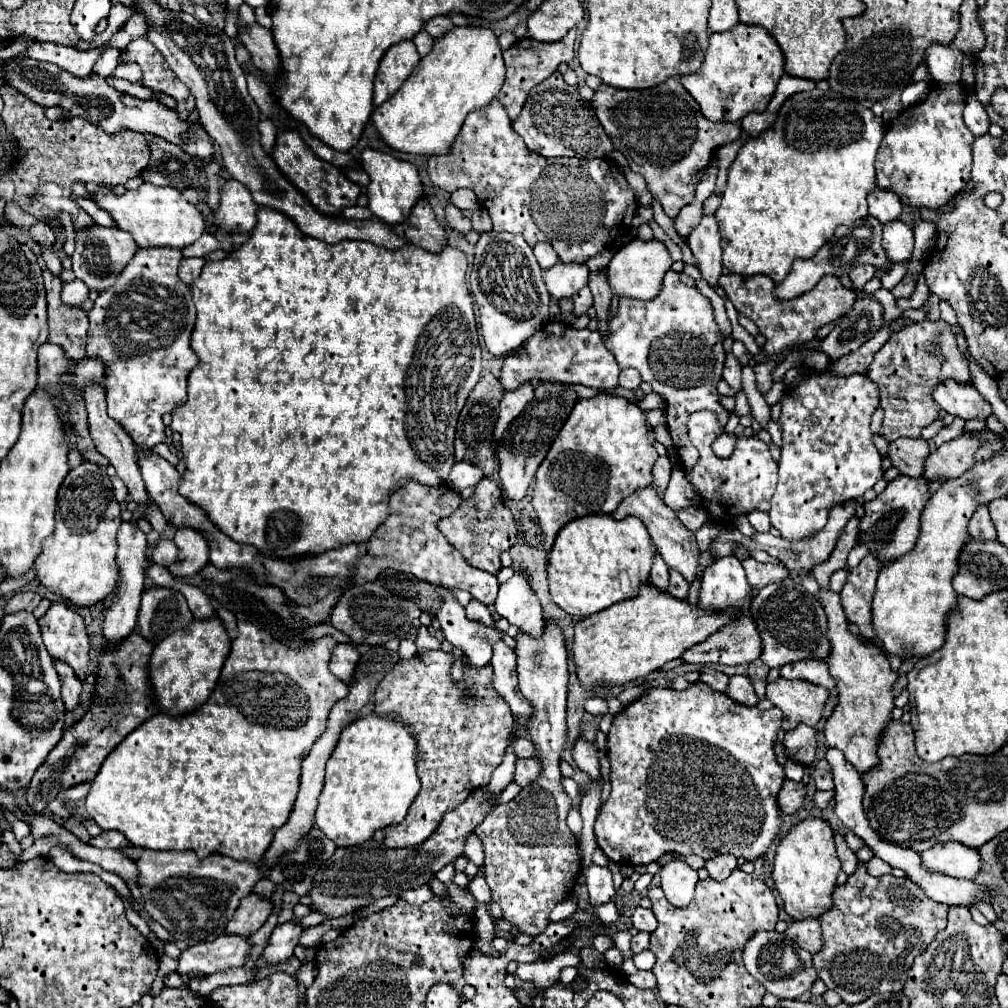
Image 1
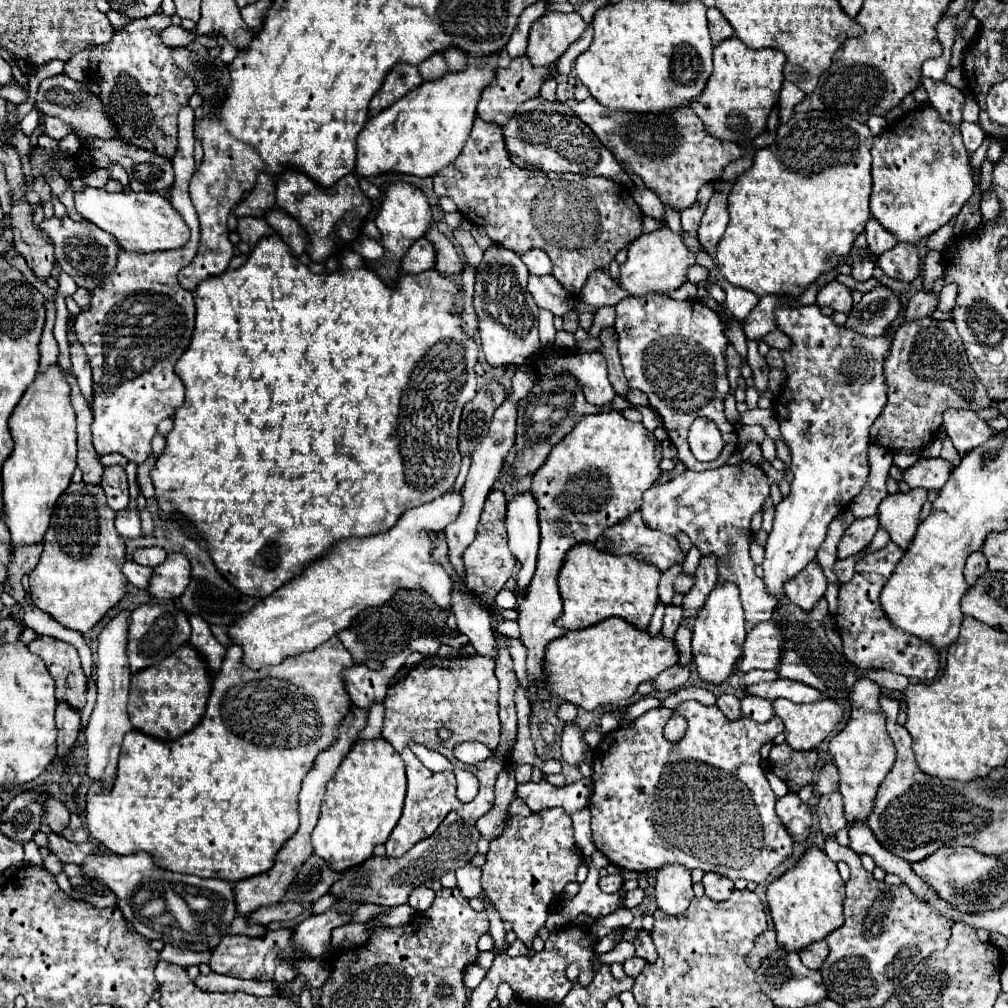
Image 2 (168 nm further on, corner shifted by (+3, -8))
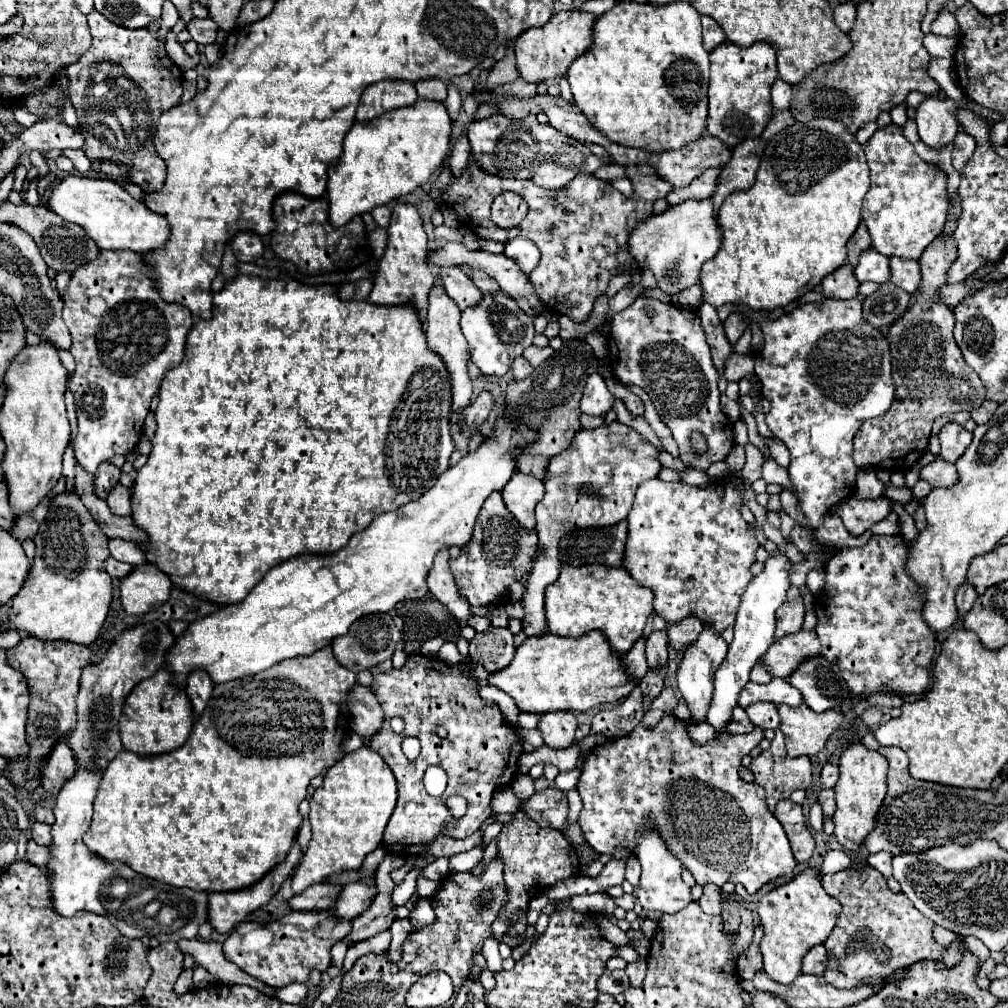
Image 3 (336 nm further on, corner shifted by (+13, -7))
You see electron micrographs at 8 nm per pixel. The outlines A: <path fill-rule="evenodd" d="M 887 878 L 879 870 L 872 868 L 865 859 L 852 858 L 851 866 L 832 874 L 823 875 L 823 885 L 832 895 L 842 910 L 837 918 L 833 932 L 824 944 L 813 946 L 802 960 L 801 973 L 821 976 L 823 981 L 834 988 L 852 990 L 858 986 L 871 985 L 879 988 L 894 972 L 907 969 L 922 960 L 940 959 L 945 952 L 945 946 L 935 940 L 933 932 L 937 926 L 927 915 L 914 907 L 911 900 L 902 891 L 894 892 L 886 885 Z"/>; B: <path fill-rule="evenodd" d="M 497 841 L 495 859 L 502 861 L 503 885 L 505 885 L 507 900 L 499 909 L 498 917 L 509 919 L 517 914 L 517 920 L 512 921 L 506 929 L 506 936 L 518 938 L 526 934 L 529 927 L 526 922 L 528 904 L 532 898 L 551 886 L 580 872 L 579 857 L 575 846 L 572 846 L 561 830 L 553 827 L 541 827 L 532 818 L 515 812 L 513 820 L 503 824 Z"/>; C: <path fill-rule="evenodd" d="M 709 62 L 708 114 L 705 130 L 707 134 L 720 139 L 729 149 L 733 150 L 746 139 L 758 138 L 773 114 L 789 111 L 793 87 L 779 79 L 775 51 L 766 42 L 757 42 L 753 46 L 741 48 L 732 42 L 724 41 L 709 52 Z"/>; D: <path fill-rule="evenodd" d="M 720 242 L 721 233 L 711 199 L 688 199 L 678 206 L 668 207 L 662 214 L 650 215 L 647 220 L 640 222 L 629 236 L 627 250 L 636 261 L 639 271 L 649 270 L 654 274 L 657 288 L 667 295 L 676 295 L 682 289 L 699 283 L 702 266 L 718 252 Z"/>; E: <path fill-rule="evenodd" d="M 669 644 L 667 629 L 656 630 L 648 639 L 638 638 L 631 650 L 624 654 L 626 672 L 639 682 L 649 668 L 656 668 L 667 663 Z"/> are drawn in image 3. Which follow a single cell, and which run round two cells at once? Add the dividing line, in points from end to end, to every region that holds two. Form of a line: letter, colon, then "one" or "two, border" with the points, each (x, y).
A: two, border (822, 945), (826, 950), (826, 963), (823, 974)
B: one
C: two, border (778, 79), (770, 86), (770, 103), (773, 113)
D: one
E: two, border (646, 640), (644, 654), (649, 667)

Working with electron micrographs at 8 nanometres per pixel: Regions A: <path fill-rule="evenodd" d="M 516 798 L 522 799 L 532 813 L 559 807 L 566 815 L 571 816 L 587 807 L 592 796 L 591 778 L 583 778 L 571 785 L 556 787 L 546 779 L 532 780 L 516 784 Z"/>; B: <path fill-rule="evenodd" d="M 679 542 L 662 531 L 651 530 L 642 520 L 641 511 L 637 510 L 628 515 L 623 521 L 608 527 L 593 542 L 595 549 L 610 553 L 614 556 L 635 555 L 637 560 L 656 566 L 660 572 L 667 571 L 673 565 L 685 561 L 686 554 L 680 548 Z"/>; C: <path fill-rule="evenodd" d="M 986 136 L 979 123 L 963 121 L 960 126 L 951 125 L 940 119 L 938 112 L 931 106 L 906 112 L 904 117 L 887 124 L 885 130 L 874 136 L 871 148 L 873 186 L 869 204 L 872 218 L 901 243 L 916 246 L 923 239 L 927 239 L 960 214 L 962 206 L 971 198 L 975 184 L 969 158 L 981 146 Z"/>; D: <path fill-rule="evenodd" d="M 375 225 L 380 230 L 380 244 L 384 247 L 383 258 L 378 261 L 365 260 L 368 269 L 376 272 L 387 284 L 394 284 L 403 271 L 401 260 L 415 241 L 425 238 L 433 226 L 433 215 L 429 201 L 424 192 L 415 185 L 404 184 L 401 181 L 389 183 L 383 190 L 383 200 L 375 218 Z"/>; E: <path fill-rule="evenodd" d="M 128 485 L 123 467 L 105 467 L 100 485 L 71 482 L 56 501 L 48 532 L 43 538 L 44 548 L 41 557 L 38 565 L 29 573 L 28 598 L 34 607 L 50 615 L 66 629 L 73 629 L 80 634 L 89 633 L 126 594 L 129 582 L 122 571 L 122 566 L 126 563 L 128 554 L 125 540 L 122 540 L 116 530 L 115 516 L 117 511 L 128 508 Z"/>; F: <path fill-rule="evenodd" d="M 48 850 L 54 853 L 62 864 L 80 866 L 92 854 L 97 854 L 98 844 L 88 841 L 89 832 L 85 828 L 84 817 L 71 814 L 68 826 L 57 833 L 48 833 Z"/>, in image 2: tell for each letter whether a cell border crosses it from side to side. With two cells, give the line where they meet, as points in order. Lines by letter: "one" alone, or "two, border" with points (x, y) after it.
A: one
B: one
C: two, border (959, 126), (963, 142), (968, 158)
D: one
E: two, border (101, 485), (106, 502), (116, 511)
F: two, border (59, 833), (72, 842), (87, 841)

